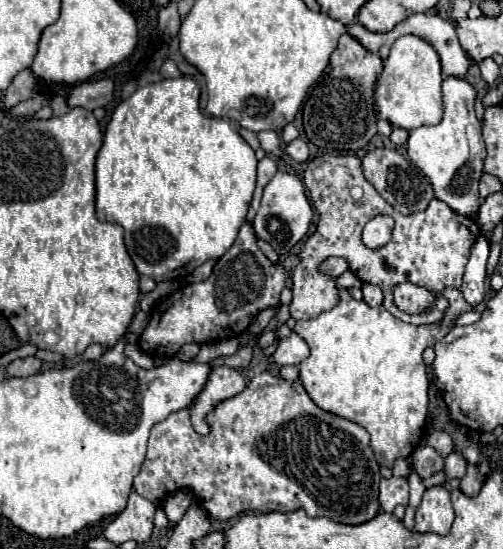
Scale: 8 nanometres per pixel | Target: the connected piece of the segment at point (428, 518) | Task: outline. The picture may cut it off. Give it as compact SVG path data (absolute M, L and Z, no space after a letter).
M442 485L426 489L422 497L422 505L416 511L414 529L420 533L442 533L450 531L454 521L454 509L450 503L450 493Z

